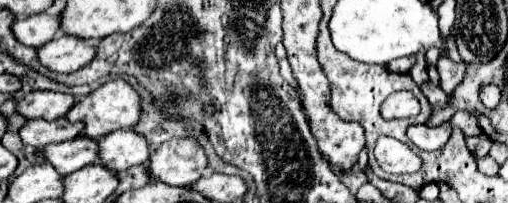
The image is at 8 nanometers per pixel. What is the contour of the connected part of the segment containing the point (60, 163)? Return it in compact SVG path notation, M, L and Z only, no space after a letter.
M77 135L73 139L43 147L43 155L61 175L69 175L99 159L99 141L87 135Z

